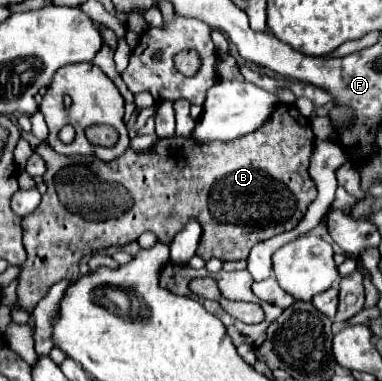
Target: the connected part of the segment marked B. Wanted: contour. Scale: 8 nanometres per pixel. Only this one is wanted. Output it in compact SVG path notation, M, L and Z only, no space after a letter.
M293 104L277 106L259 130L231 142L195 142L173 136L157 140L145 152L127 148L123 156L111 162L101 162L95 156L57 154L47 142L41 142L35 152L47 162L47 172L43 176L47 192L37 210L23 218L27 260L21 266L21 276L17 280L19 306L31 312L37 302L47 296L53 284L63 278L79 278L79 262L83 256L109 246L127 246L147 230L169 244L189 220L197 220L203 228L197 256L203 260L215 256L223 262L245 260L257 242L295 228L307 212L307 206L315 200L317 188L307 172L313 142L315 134L311 122L301 116Z

